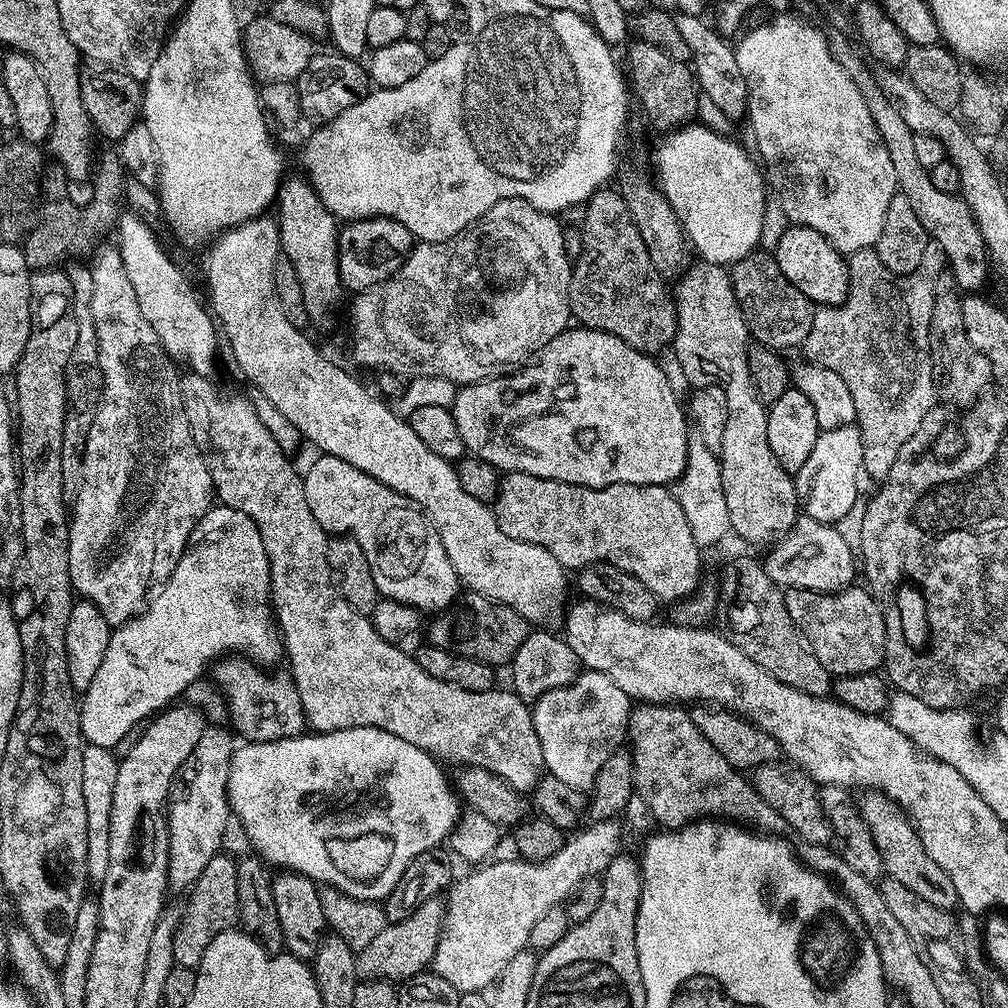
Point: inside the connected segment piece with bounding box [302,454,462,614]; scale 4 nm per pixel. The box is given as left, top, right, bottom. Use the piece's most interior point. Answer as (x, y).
(409, 563)

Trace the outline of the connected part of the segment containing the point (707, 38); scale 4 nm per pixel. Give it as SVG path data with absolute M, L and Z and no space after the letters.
M680 12L676 16L678 31L682 33L686 46L690 46L692 55L690 64L694 69L694 79L699 91L709 97L716 106L720 106L723 114L736 122L739 121L739 116L741 119L748 111L748 84L742 72L738 70L733 45L721 36L709 21L708 24L706 21L704 16L695 16L685 12Z

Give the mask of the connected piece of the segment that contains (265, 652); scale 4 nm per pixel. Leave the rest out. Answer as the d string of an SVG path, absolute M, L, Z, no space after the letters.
M223 506L209 508L192 532L190 547L167 573L168 585L151 597L150 603L138 616L119 625L106 646L106 655L94 674L94 682L82 694L80 735L87 743L115 749L122 738L137 731L136 723L147 721L153 714L169 707L183 697L190 682L201 679L217 658L229 654L244 654L253 664L272 666L282 656L282 637L274 619L270 562L258 526L242 510Z

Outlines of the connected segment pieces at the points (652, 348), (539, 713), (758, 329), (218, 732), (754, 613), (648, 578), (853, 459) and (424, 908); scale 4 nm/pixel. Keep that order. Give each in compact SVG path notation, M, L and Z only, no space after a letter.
M605 186L586 201L584 212L584 245L580 253L575 253L568 291L568 311L577 325L594 330L602 330L606 334L614 334L614 338L622 338L634 350L657 354L664 347L671 345L676 338L676 301L666 289L665 281L660 279L658 270L654 270L654 262L650 262L650 254L646 250L646 242L642 242L642 234L638 234L638 226L626 206L624 197L615 187Z
M587 670L581 671L573 684L542 694L531 705L531 709L534 730L542 746L542 758L547 775L562 778L566 786L574 786L581 790L591 789L598 770L602 770L606 758L610 758L613 752L625 743L628 718L633 707L633 701L624 693L622 686L618 686L618 682L606 678L606 674L601 672Z
M768 250L751 252L737 264L731 265L730 275L738 306L742 306L742 314L746 318L749 337L765 348L799 349L806 334L810 334L810 322L814 322L817 305L806 298L798 286L791 284L786 274L782 274L775 255Z
M205 726L202 738L198 738L190 758L182 762L172 780L166 815L168 887L173 893L187 893L202 874L202 870L206 870L210 858L214 858L221 851L220 843L224 840L224 831L228 828L228 820L230 821L228 771L233 747L234 736L227 727Z
M732 560L718 579L718 608L728 623L729 642L738 646L746 658L758 662L762 670L774 674L778 682L794 686L811 696L827 697L833 691L834 680L818 662L803 634L786 610L784 592L770 578L763 563L756 560Z
M509 472L501 479L494 511L502 534L550 550L565 570L579 570L587 564L609 564L618 570L626 570L626 574L634 574L634 578L649 588L660 602L685 600L702 583L702 549L694 542L682 506L678 506L675 495L663 484L611 484L605 488L587 488L538 478L534 474Z
M857 425L824 431L814 444L802 469L794 474L796 493L805 515L823 524L836 524L859 501L858 476L862 474L864 447Z
M432 896L400 923L388 924L382 932L370 942L369 946L359 949L356 957L356 972L361 979L383 979L403 982L425 971L432 963L437 952L441 930L444 928L443 897Z

